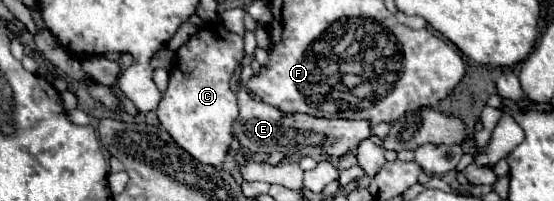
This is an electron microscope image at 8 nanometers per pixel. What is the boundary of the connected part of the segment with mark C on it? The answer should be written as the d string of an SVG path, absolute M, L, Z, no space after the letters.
M222 25L220 29L200 29L176 53L176 67L172 69L170 85L158 105L158 119L170 137L200 163L218 167L228 153L232 123L238 115L230 79L242 57L242 37L226 31Z

